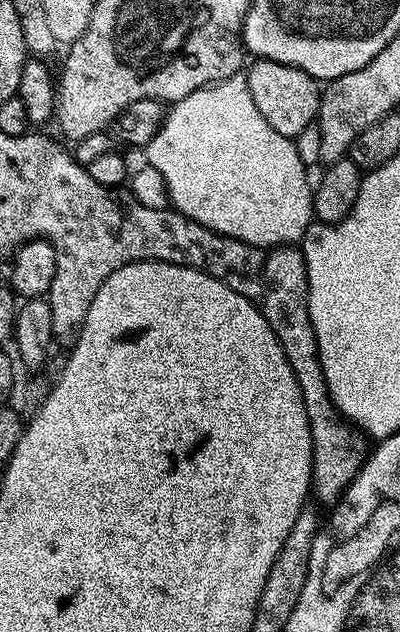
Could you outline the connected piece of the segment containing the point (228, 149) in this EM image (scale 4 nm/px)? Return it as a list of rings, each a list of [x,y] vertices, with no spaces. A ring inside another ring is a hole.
[[[237,72],[229,79],[219,81],[216,85],[207,85],[203,89],[193,91],[189,96],[174,102],[163,118],[163,126],[159,128],[155,138],[145,146],[145,153],[147,153],[146,164],[157,167],[157,171],[161,171],[161,175],[165,175],[168,196],[174,208],[189,219],[193,219],[213,231],[229,235],[233,239],[241,239],[250,245],[274,247],[286,243],[302,242],[304,235],[307,234],[307,229],[313,224],[315,208],[313,207],[313,181],[307,178],[309,166],[301,159],[301,155],[297,155],[294,140],[280,135],[278,131],[273,131],[273,127],[269,127],[269,123],[265,123],[261,111],[257,111],[257,107],[253,107],[253,95],[249,95],[249,85],[242,72]]]

